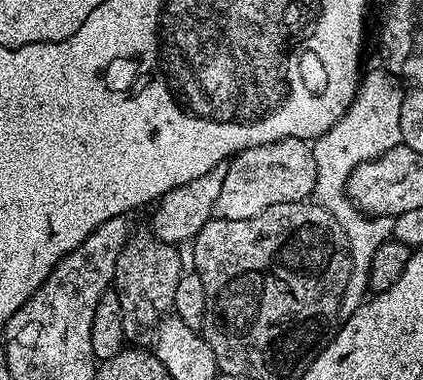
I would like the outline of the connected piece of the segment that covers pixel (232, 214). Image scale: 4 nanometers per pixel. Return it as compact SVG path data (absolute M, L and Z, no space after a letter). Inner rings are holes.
M281 138L279 142L239 150L229 159L214 212L224 220L248 220L248 216L260 216L272 204L307 201L314 193L315 184L313 145L305 138Z

